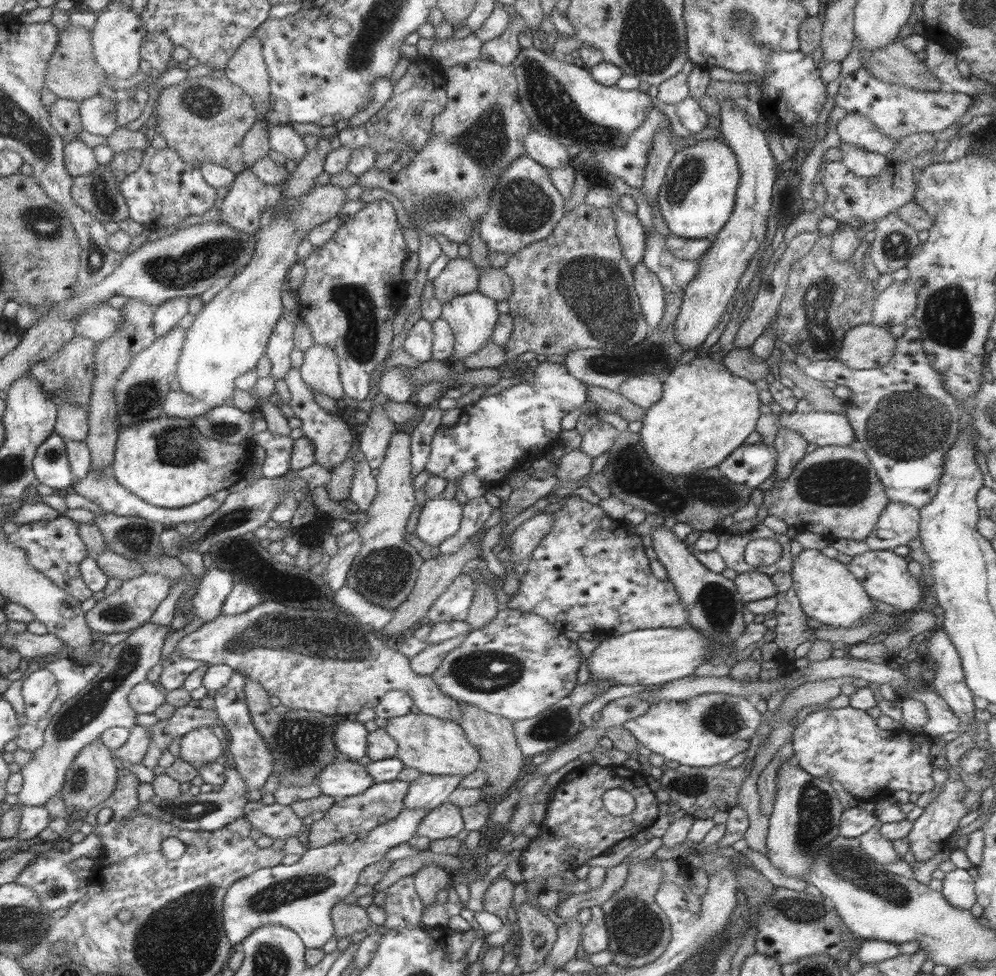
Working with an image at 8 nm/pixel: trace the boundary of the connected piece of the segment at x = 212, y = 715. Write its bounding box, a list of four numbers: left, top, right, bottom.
[141,696,217,770]

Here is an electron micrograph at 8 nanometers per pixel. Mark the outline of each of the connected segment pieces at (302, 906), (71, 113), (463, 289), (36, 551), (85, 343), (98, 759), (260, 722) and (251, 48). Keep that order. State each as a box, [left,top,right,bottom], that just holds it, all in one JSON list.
[[222,810,429,948],[47,98,82,140],[433,258,480,302],[5,517,93,603],[25,335,97,412],[59,738,117,819],[243,676,337,786],[224,35,270,108]]

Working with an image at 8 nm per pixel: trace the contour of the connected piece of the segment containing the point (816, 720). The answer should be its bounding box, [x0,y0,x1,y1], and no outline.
[792,705,934,802]

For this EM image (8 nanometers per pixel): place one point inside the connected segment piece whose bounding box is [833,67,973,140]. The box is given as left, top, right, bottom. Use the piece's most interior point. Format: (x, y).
(895, 109)

